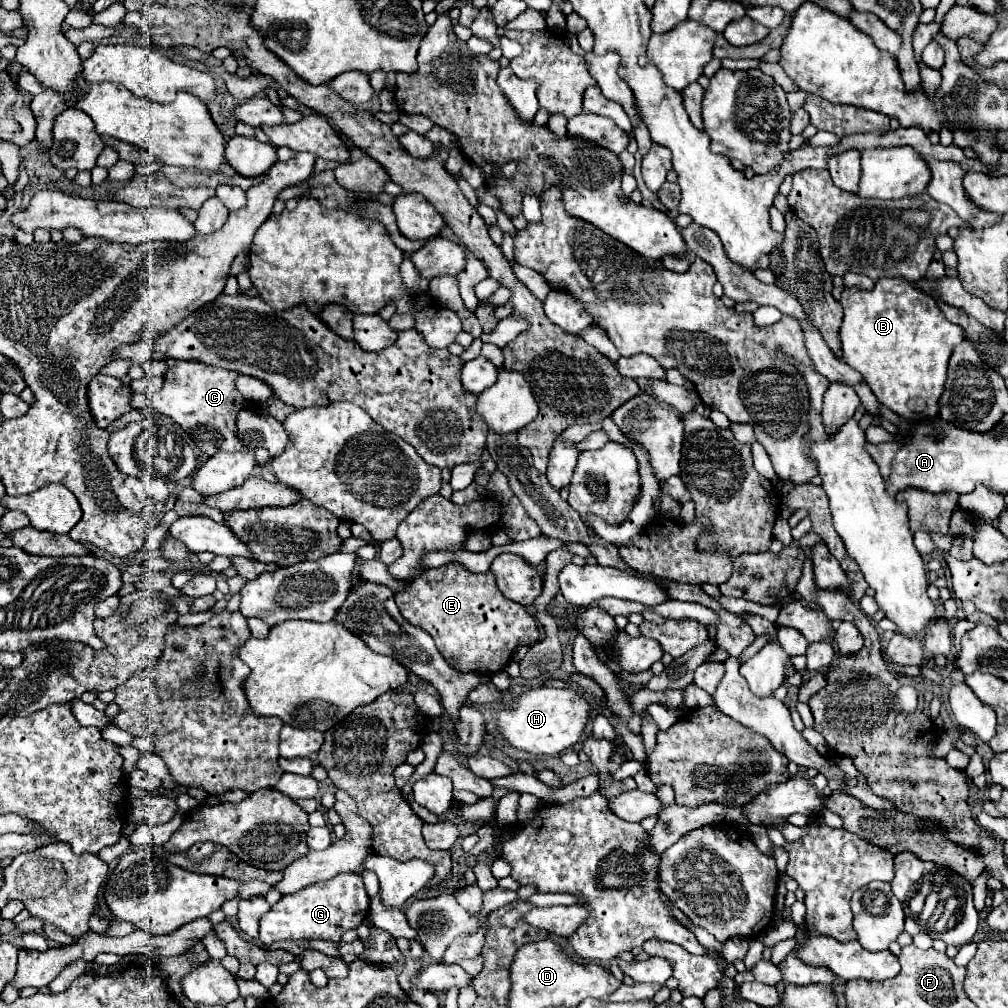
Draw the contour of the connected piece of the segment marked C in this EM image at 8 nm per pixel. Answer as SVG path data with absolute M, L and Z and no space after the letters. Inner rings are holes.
M169 358L166 362L169 369L165 375L163 388L151 398L153 408L159 414L173 418L185 432L189 432L197 448L207 456L213 456L217 452L249 450L237 438L235 418L239 410L253 408L253 404L251 402L245 404L245 398L239 392L235 392L237 372L207 366L203 362L191 362L191 360ZM181 382L189 382L189 388L187 384L181 384Z

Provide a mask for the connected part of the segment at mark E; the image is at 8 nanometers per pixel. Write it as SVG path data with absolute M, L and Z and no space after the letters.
M449 562L441 568L423 570L407 584L407 590L395 594L403 618L431 634L445 660L463 672L501 672L517 646L533 646L539 640L535 618L521 604L507 600L499 592L491 572L475 574L459 562Z

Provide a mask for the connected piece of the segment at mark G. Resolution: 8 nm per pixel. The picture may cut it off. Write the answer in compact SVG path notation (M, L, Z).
M337 874L331 880L315 882L305 886L295 894L283 896L261 920L259 924L259 940L269 946L279 940L333 940L341 942L341 934L345 930L357 928L369 910L369 896L363 886L363 878L359 874Z

